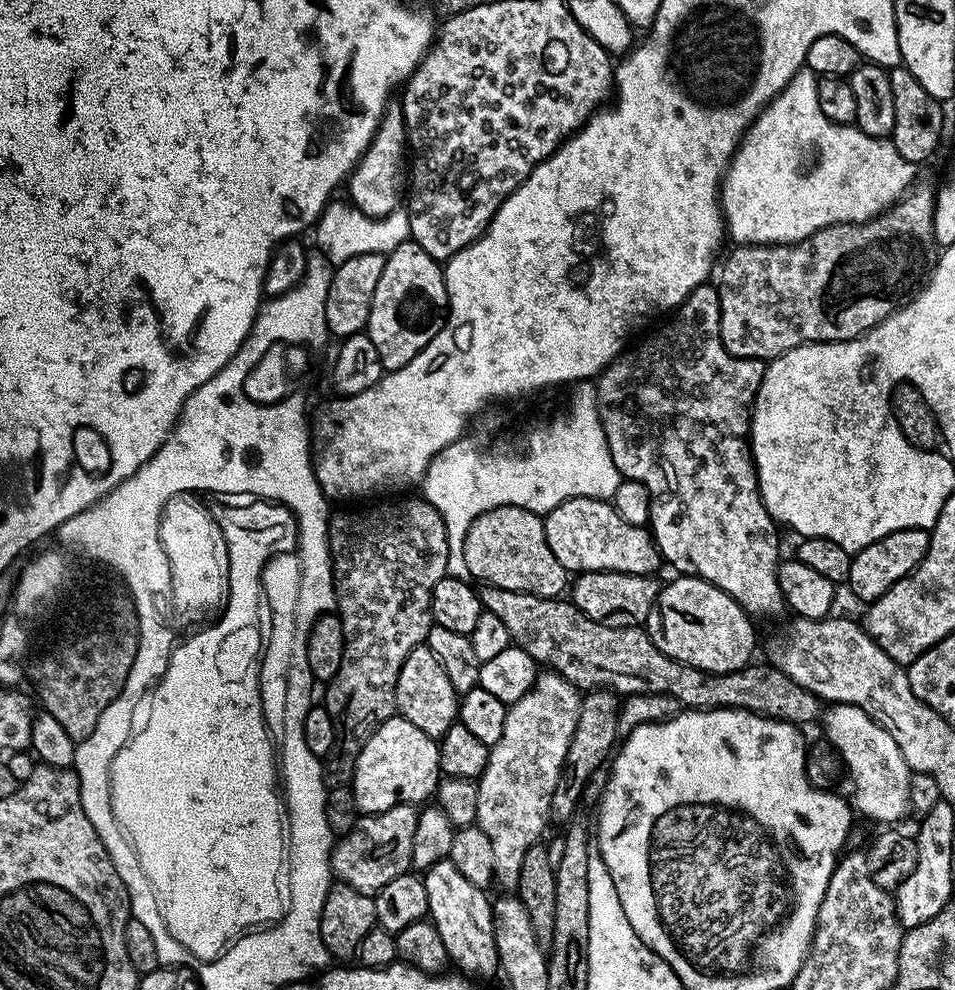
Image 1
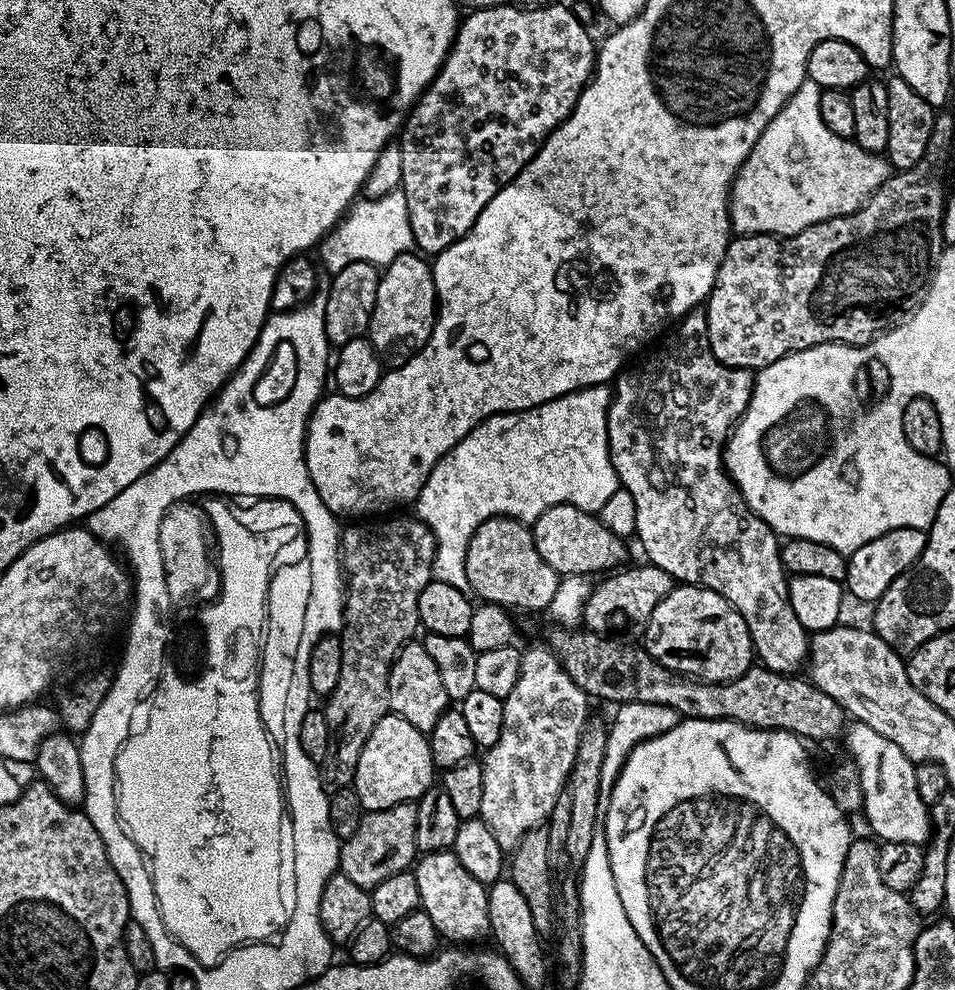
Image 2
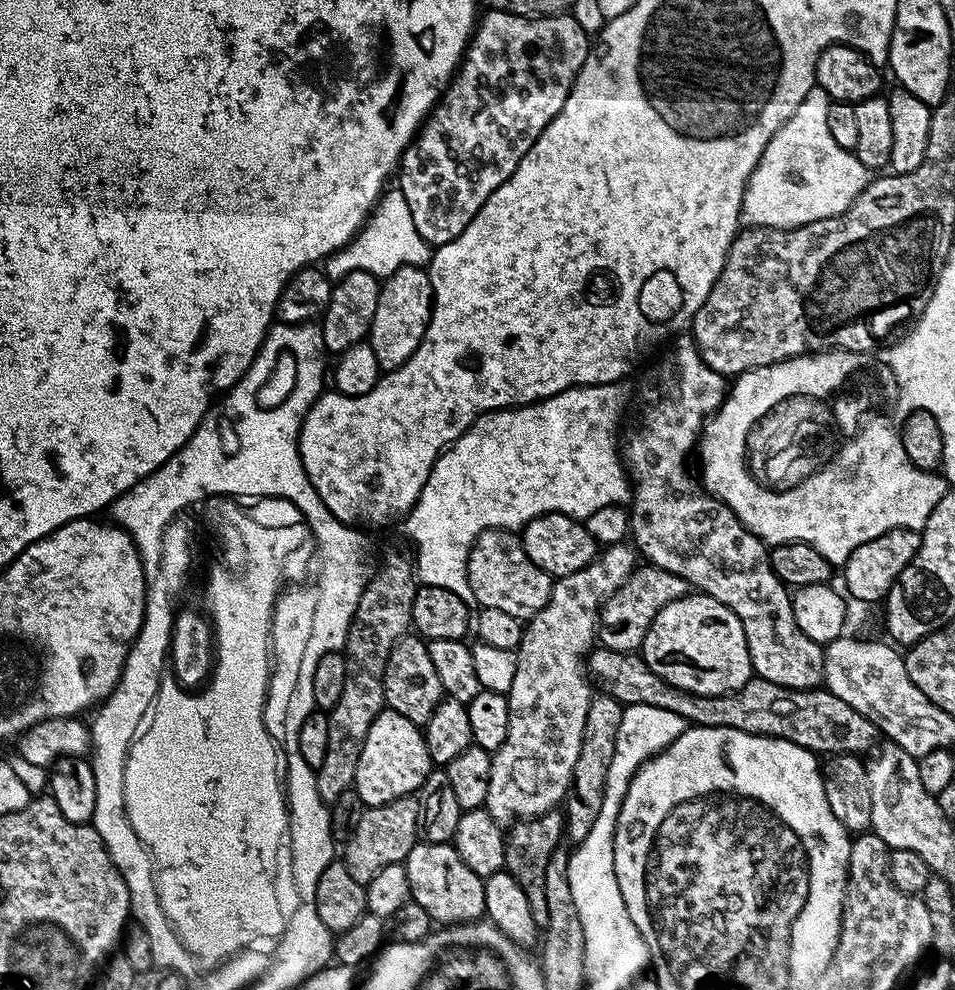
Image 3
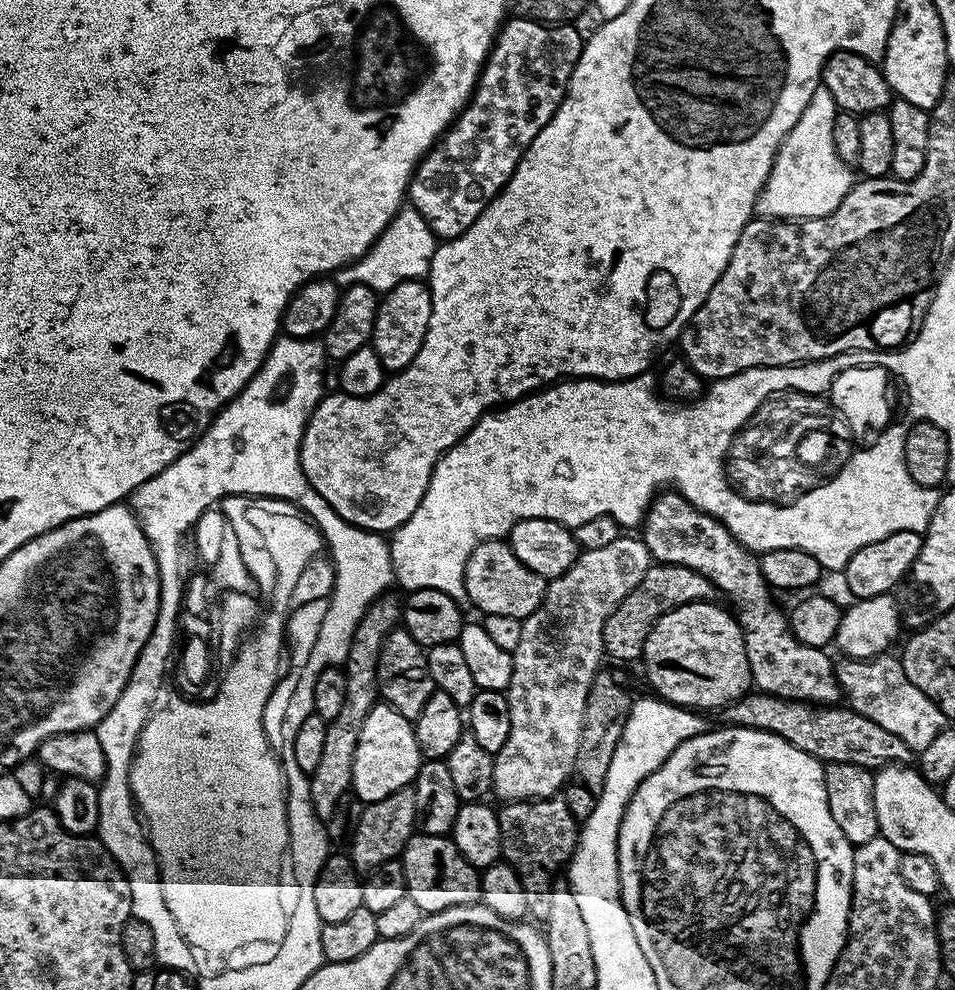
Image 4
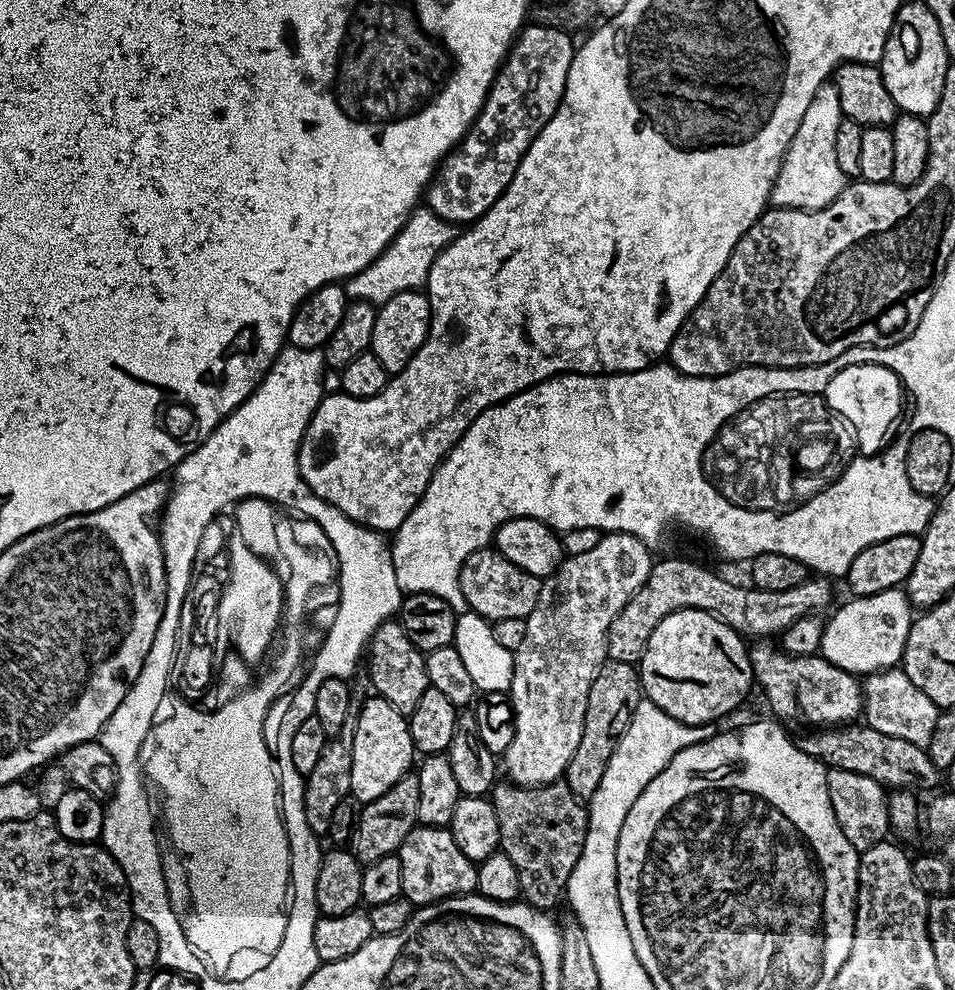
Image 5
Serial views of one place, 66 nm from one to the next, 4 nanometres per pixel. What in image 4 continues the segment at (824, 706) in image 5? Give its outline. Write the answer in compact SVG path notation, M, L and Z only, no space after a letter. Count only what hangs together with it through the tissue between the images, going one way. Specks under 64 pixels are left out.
M664 490L653 499L652 505L648 507L648 512L642 521L643 528L642 539L653 561L674 566L686 566L690 570L702 574L711 582L717 593L725 592L737 604L734 612L740 621L741 628L744 629L746 658L750 662L753 685L759 691L768 692L771 696L787 700L802 700L805 704L817 706L832 706L841 699L842 693L840 684L836 681L834 660L827 656L829 653L825 649L806 646L792 633L792 629L788 626L788 616L785 613L780 613L779 606L772 601L773 593L762 578L759 559L733 538L730 530L726 530L726 526L721 520L715 520L713 516L698 511L679 492Z

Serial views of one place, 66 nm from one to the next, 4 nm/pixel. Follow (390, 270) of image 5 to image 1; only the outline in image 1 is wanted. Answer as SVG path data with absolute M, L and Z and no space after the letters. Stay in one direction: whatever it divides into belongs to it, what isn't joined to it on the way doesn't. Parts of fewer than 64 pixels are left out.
M339 198L329 200L324 212L314 225L316 244L320 247L317 249L333 265L354 258L358 254L393 252L403 240L409 239L407 211L397 210L385 216L368 216L362 210L358 210L355 204L347 199L344 200Z

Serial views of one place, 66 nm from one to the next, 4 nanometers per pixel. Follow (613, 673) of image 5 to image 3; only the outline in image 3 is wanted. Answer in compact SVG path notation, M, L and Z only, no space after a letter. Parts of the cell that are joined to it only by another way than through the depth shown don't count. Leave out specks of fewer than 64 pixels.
M593 695L586 710L586 726L582 730L582 750L578 750L578 762L574 762L572 784L562 801L562 815L567 839L573 845L580 844L590 834L598 813L602 811L602 798L606 794L606 774L614 758L614 742L618 726L622 722L625 705L613 696Z

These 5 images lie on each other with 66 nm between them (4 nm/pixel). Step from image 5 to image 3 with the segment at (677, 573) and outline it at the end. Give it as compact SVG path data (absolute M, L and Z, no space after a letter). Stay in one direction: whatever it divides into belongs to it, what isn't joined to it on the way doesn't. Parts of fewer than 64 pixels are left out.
M651 566L637 567L632 573L631 578L623 584L614 594L610 594L608 599L600 606L598 617L598 640L601 645L615 652L634 652L639 653L644 647L644 639L662 606L670 606L678 598L689 595L690 585L678 574L670 574L670 570L653 568Z

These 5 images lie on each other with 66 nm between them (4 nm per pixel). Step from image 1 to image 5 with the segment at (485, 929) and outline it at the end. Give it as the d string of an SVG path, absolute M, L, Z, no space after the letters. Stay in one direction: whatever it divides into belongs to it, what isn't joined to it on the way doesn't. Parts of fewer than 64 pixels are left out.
M417 826L402 842L399 853L402 862L402 894L414 906L435 904L438 900L445 900L451 896L466 896L476 892L477 865L462 850L458 850L458 842L454 842L448 828L425 828Z

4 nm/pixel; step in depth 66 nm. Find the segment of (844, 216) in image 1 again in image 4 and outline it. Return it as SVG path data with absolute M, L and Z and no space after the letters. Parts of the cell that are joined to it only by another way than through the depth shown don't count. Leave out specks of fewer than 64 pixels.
M823 86L812 89L812 97L802 110L802 118L786 134L776 151L772 169L764 189L756 200L756 212L761 217L774 220L809 220L830 214L846 198L853 186L853 169L834 150L834 118L837 114L830 90Z

